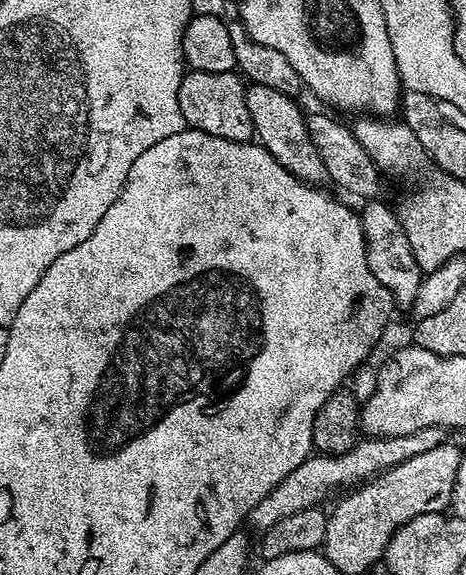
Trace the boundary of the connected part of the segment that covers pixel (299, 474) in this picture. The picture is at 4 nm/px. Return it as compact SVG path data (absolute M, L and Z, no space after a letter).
M442 427L419 428L419 432L411 432L411 436L391 436L390 438L362 437L357 445L342 454L314 453L295 472L291 472L284 480L279 480L263 500L259 500L255 511L258 531L264 532L271 524L279 524L279 520L292 516L294 512L303 512L303 508L311 508L324 503L324 498L332 490L340 486L353 488L358 484L377 477L384 470L403 464L403 460L411 460L411 456L420 456L422 452L431 452L431 448L439 448L447 441L447 434Z

